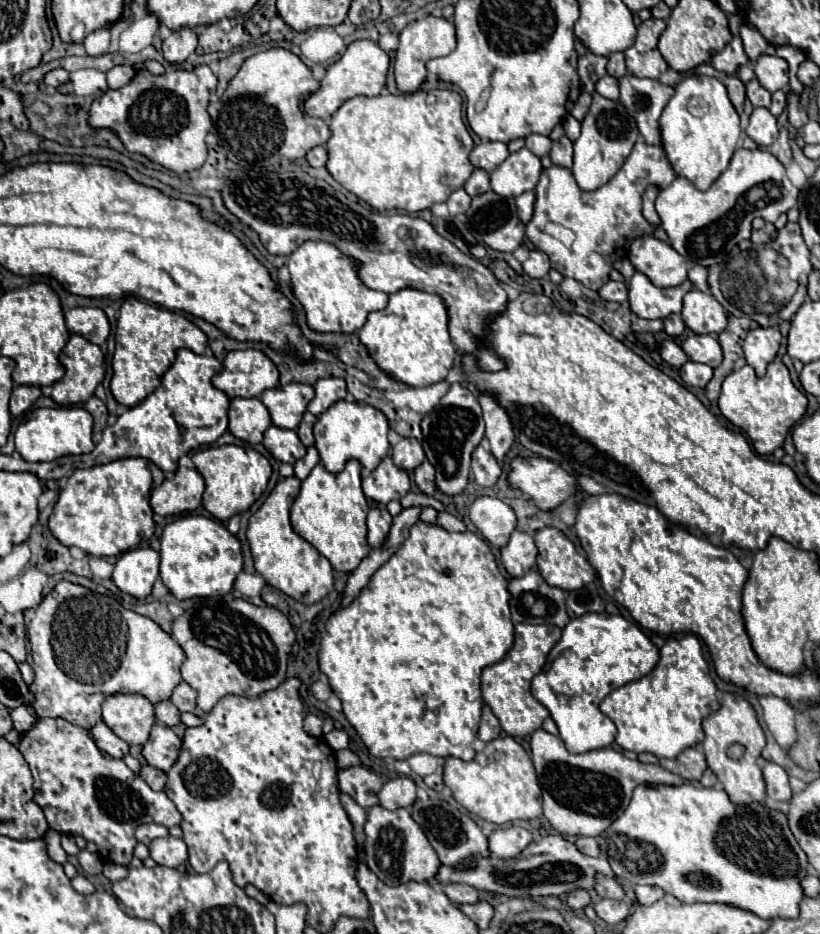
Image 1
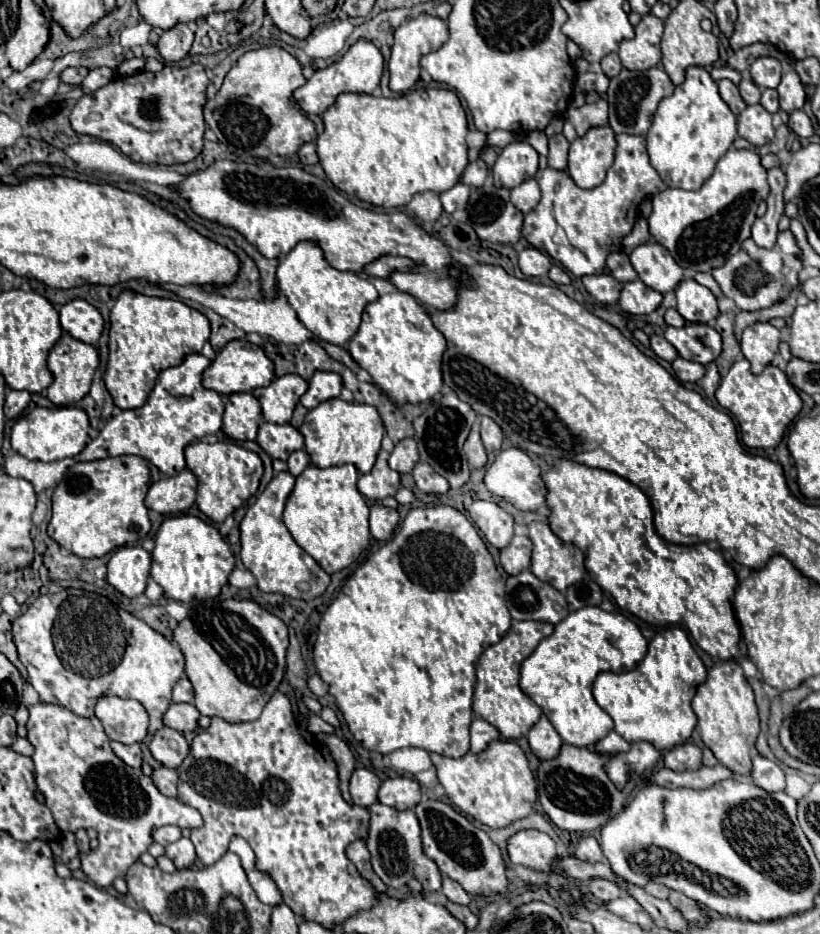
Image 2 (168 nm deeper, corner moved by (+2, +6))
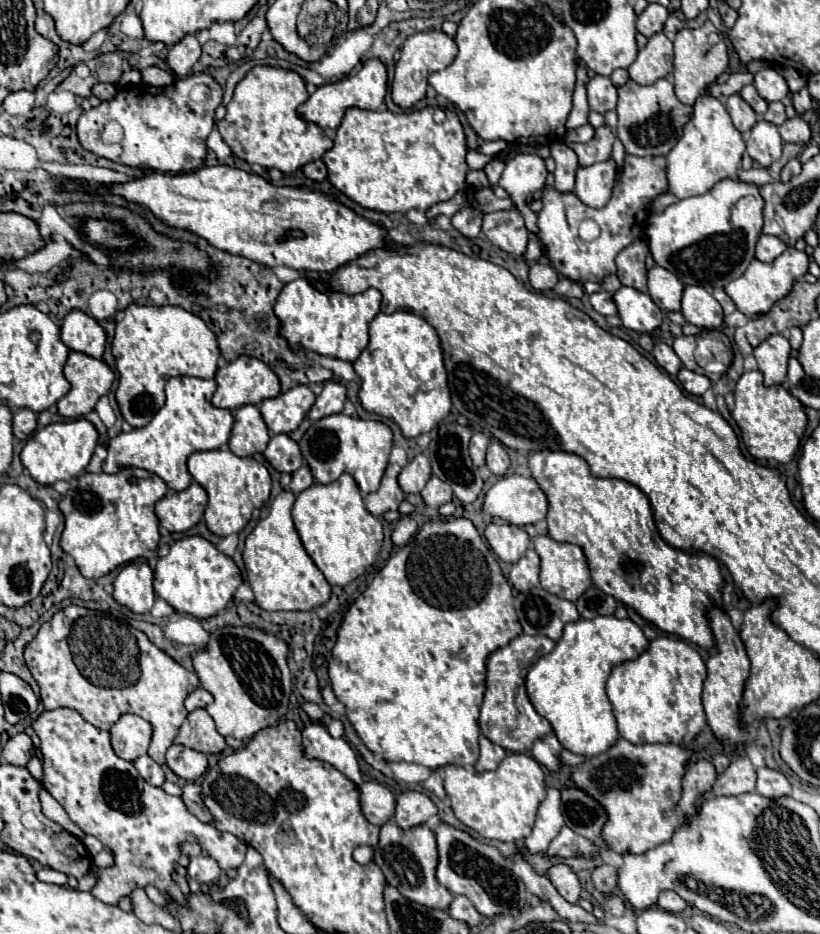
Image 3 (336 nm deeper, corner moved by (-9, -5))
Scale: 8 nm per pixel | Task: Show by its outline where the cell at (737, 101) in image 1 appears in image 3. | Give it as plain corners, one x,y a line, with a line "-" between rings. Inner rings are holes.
730,95
728,101
726,101
726,109
732,117
732,123
734,127
740,131
740,133
746,133
748,129
754,127
754,123
758,121
758,115
754,113
754,109
740,97
740,95

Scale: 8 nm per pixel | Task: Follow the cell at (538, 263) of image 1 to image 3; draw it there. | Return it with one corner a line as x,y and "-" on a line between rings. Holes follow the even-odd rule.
538,261
538,263
534,263
530,267
530,285
536,291
554,289
556,283
558,283
558,275
556,275
556,271
546,261

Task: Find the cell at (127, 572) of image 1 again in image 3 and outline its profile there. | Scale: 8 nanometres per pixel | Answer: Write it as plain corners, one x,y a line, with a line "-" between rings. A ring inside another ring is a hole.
132,561
116,575
112,597
132,613
148,613
156,601
152,581
154,571
148,567
148,563

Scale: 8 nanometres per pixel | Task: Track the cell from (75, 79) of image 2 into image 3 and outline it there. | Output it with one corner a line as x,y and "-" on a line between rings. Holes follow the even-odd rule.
98,83
94,89
92,89
92,93
98,97
98,99
114,99
114,95
116,95
116,87
112,85
112,83

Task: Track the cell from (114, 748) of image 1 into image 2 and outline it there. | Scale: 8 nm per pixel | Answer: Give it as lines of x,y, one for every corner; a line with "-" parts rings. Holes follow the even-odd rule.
111,742
111,750
127,766
131,766
131,768
139,768
141,766
141,750
139,750
139,744
127,746
127,744
119,744
119,742

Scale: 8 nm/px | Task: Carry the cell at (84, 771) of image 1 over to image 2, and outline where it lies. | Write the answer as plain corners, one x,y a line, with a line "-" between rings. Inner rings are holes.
39,702
39,704
35,704
35,706
29,706
27,740
35,746
35,752
33,752
31,758
33,758
33,764
35,764
35,772
33,772
33,774
35,774
35,782
37,782
37,792
43,794
45,806
53,812
55,820
67,820
67,822
65,822
65,828
71,830
71,832
75,832
75,830
79,830
79,828
83,828
83,830
93,828
93,830
97,830
97,834
99,834
99,848
93,850
93,852
87,856
87,860
81,860
81,870
83,870
97,886
107,888
107,886
113,884
113,880
115,880
117,876
125,876
127,868
129,868
133,862
137,862
139,854
147,852
149,844
153,842
153,838
151,838
151,830
153,830
153,828
159,828
159,826
165,826
165,824
189,824
189,828
197,828
197,826
203,824
201,814
199,814
195,808
191,808
191,806
179,802
177,798
163,796
163,794
155,788
155,784
153,784
153,780
151,780
149,776
143,776
139,770
133,770
131,766
123,764
123,760
119,760
119,758
113,754
113,750
109,748
109,738
107,738
107,734
103,732
103,726
101,726
101,722
99,722
97,718
81,718
81,716
75,716
73,712
61,708
61,706
55,706
55,704
41,704
41,702

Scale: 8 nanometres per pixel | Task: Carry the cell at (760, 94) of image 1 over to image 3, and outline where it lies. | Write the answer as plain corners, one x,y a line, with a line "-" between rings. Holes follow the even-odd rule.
746,85
746,87
742,87
742,91
740,91
740,97
758,113
758,115
762,115
766,109
768,109
768,103
758,95
758,91
756,91
756,87
754,85

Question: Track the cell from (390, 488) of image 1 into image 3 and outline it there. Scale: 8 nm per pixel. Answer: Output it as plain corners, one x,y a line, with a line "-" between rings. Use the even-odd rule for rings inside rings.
388,465
380,483
380,489
374,493
368,493
368,497
364,499
366,509
374,515
380,517
386,511
396,511
398,505
404,501
404,493
398,487
398,473
402,471
400,465

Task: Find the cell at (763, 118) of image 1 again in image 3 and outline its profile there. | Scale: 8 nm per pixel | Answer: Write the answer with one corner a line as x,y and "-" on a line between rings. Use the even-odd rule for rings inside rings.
758,121
746,141
746,153
762,167
770,167
778,161
782,155
782,137
778,127
768,121

